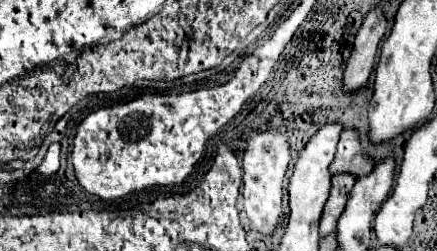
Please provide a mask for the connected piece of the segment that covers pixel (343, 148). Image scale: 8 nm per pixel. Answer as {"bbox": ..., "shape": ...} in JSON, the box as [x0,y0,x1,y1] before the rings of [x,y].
{"bbox":[329,131,373,179],"shape":[[[343,131],[339,145],[337,145],[337,155],[329,167],[331,175],[343,175],[349,173],[355,179],[369,175],[373,169],[373,161],[365,155],[361,155],[361,145],[359,145],[359,135],[355,131]]]}

